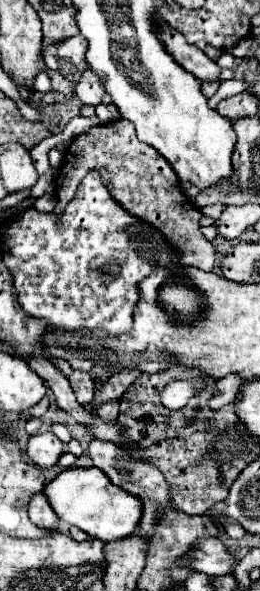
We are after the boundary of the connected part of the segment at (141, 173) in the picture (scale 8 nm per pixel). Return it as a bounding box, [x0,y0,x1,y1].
[55,119,215,271]

